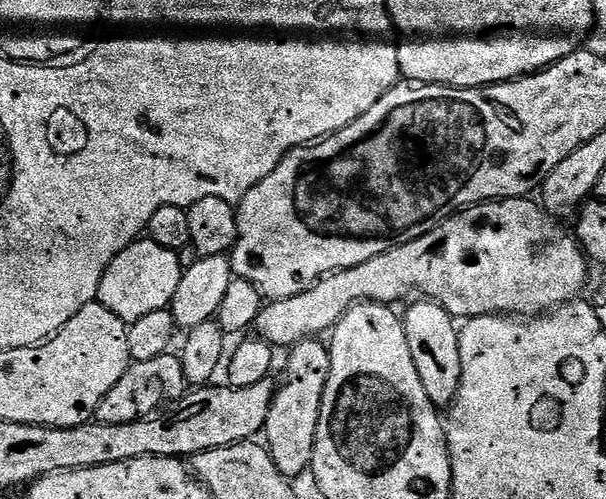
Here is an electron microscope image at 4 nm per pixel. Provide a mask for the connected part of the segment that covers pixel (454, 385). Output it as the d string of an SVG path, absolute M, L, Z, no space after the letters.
M423 298L417 299L415 303L417 304L402 316L406 342L410 346L414 367L418 370L418 378L422 378L422 387L426 390L430 402L434 402L437 410L447 410L456 400L462 378L458 324L441 304Z

